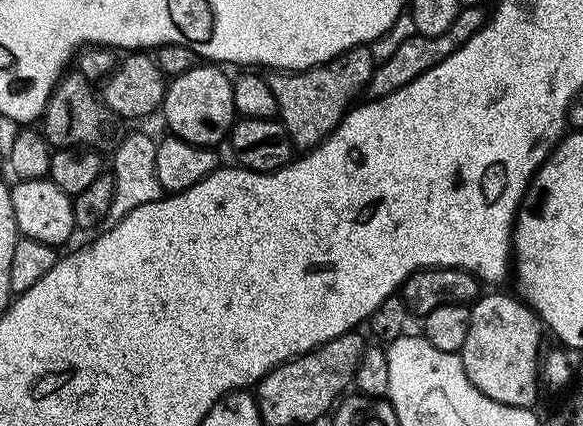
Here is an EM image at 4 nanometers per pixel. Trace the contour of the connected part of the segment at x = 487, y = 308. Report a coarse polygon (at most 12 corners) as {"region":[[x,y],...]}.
{"region":[[482,294],[459,354],[491,401],[532,408],[541,320]]}

